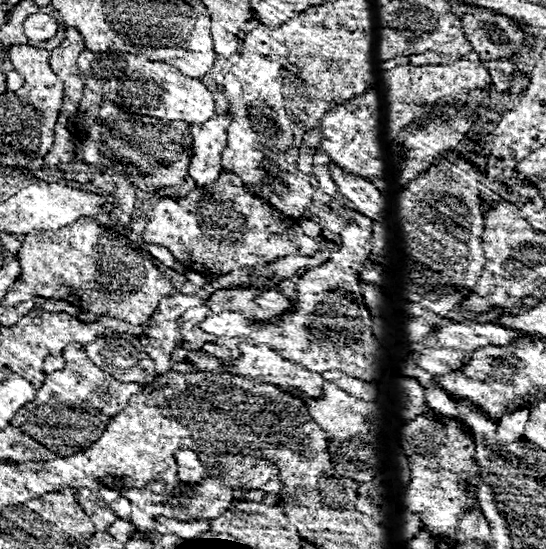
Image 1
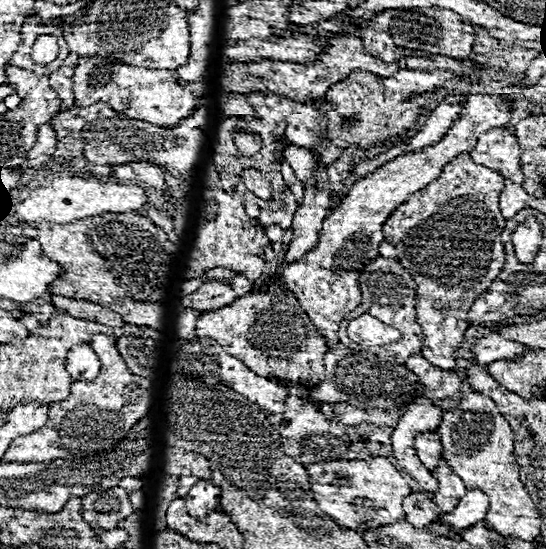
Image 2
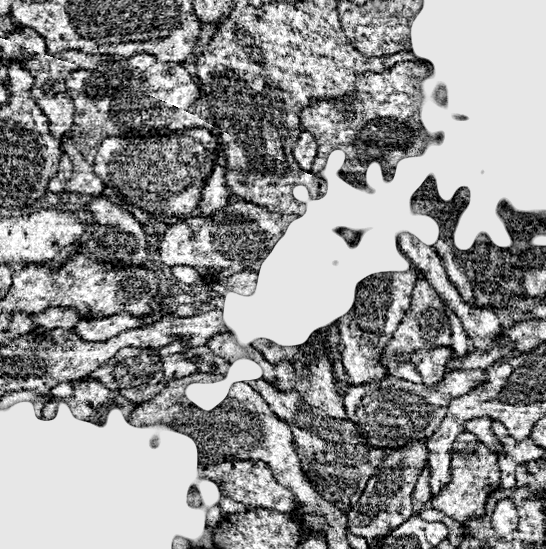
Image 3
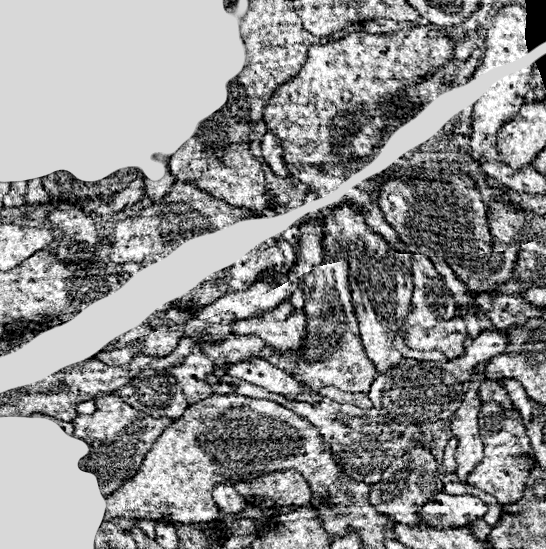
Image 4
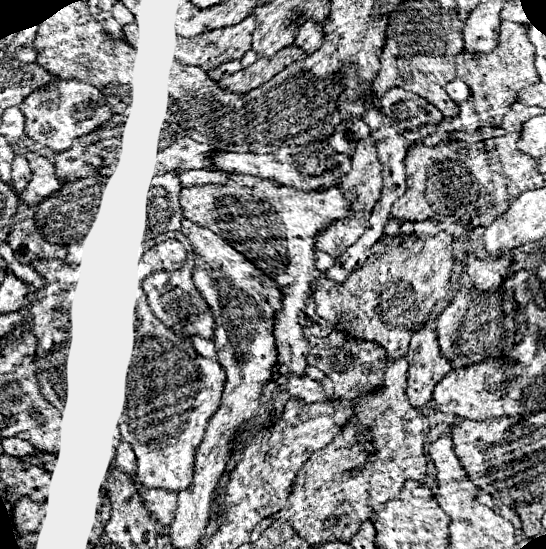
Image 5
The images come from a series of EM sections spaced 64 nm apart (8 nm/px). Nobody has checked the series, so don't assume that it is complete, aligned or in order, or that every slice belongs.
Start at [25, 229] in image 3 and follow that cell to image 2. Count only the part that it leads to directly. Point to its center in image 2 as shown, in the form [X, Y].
[64, 198]

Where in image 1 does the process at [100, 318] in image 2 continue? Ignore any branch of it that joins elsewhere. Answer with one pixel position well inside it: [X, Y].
[47, 305]

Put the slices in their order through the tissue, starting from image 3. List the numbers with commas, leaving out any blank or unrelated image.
3, 4, 1, 5, 2

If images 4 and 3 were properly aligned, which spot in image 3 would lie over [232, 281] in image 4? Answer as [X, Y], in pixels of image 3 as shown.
[255, 260]

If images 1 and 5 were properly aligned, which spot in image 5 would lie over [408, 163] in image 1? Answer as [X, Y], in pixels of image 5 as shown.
[207, 458]

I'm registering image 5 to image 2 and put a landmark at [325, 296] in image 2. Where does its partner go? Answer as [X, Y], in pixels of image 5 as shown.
[230, 272]

